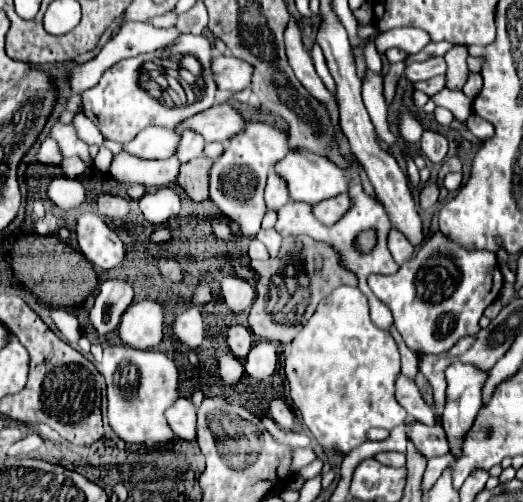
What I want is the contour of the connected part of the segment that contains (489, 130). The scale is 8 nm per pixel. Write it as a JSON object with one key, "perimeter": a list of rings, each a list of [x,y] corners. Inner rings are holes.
{"perimeter":[[[472,114],[466,121],[467,128],[481,140],[491,138],[494,135],[494,127],[488,121],[476,114]]]}

